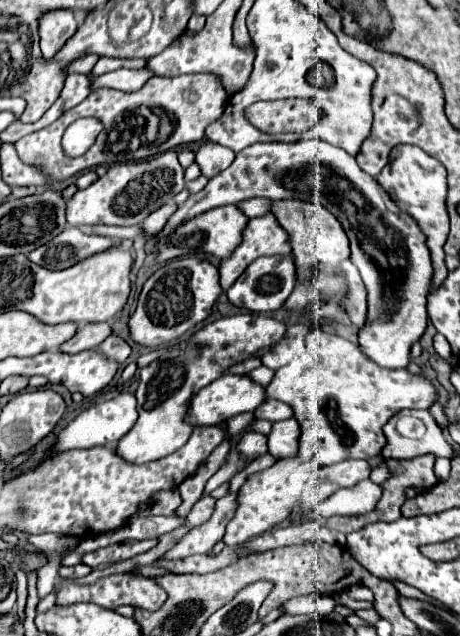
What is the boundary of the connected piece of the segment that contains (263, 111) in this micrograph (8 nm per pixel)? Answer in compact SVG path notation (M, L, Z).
M286 99L272 103L254 103L248 109L248 119L256 123L262 131L268 133L288 133L288 131L306 131L320 119L314 103L308 99Z

